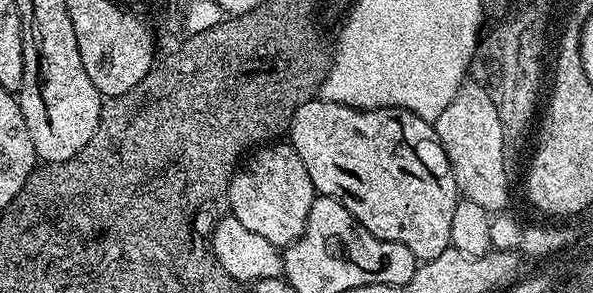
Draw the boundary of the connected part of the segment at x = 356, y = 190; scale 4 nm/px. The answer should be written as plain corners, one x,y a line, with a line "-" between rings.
315,100
296,108
288,142
304,160
315,191
344,204
365,233
404,244
422,262
451,249
452,212
460,195
448,156
427,119
399,106
357,110

